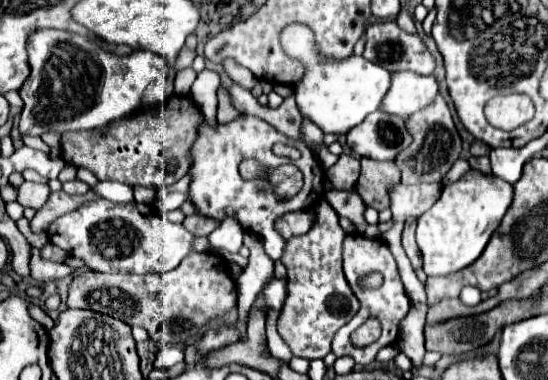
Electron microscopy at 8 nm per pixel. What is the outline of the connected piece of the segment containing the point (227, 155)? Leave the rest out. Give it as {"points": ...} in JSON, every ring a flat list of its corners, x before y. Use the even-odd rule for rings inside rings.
{"points":[[240,115,230,123,216,123,216,125,208,125,208,121,202,119,198,137,190,149,190,155,192,155,192,165,190,165,192,179,190,179,188,193,190,193,190,199,192,199,194,207,198,209,198,213,204,217,216,219,216,221,222,221,226,217,236,219,244,231,250,231,250,233,256,233,258,237,262,237,266,253,274,261,282,257,282,249,286,245,286,241,280,237,280,233,274,231,274,219,280,217,282,213,302,211,302,209,316,205,324,191,324,169,322,169,320,161,316,159,316,155,306,145,288,139,286,135,276,131,264,119,258,119,252,115],[274,143,288,143,292,147,298,147,302,153,302,157,298,159,298,169,304,175,304,185,294,197,290,197,286,201,280,201,274,195,270,181,258,181,258,179,246,181,238,173,238,165,248,157,256,157,256,161,260,161,260,157,262,157,262,161,270,161,266,157,278,157,272,151]]}

